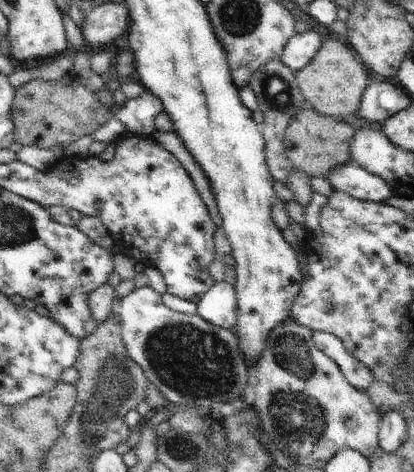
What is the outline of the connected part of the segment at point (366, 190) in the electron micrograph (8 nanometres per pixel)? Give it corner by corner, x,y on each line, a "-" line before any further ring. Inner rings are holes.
352,162
333,170
327,181
334,190
348,193
359,201
385,202
394,195
386,181

